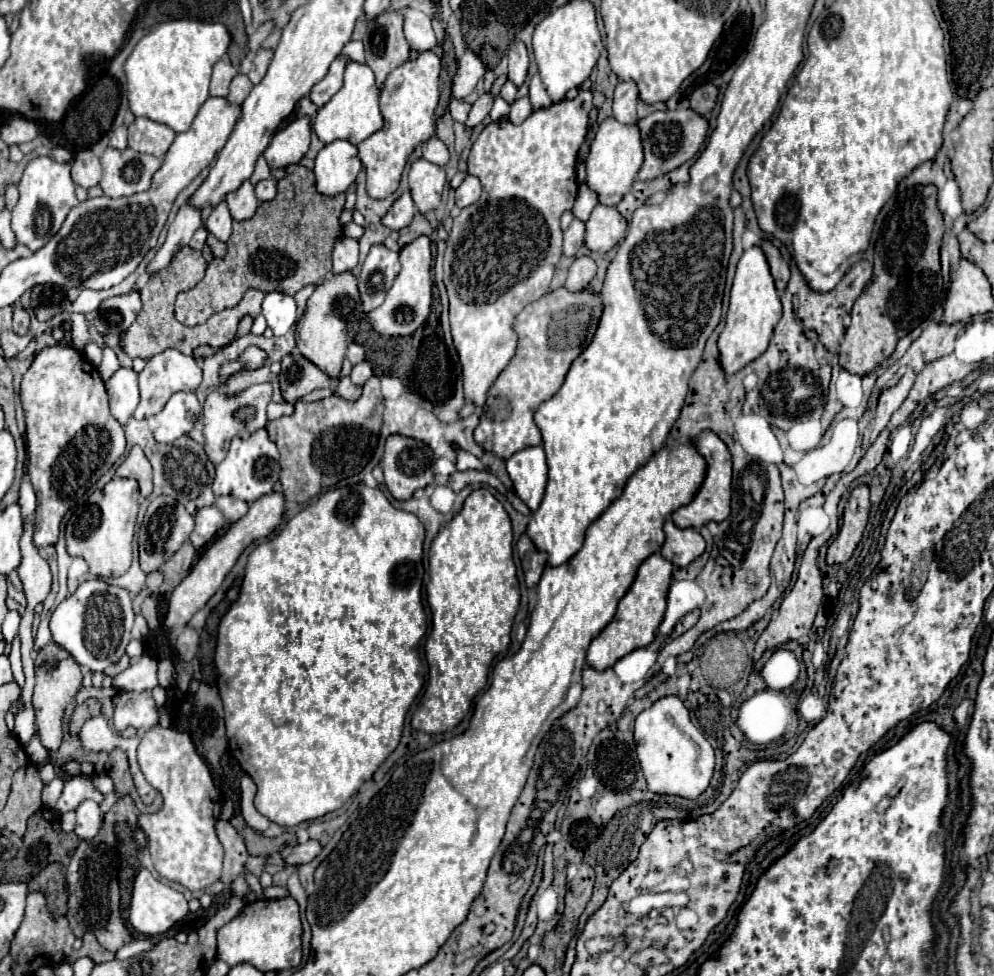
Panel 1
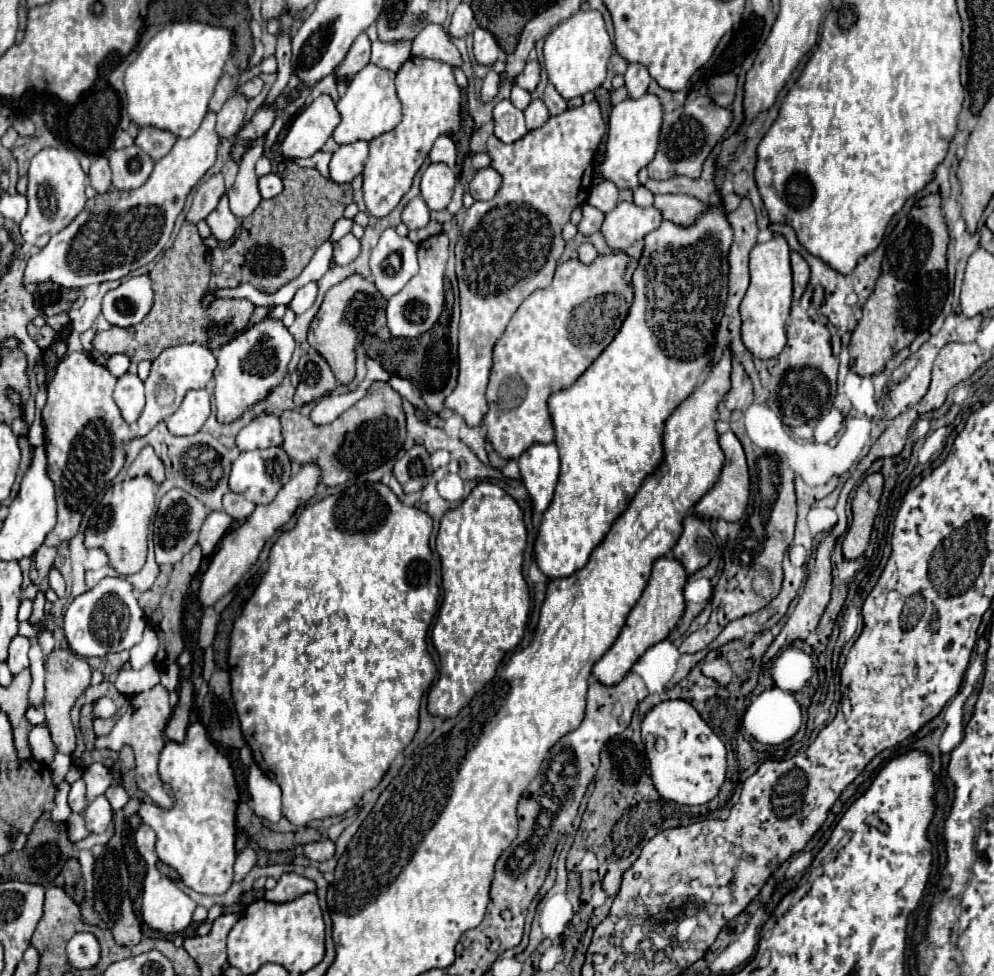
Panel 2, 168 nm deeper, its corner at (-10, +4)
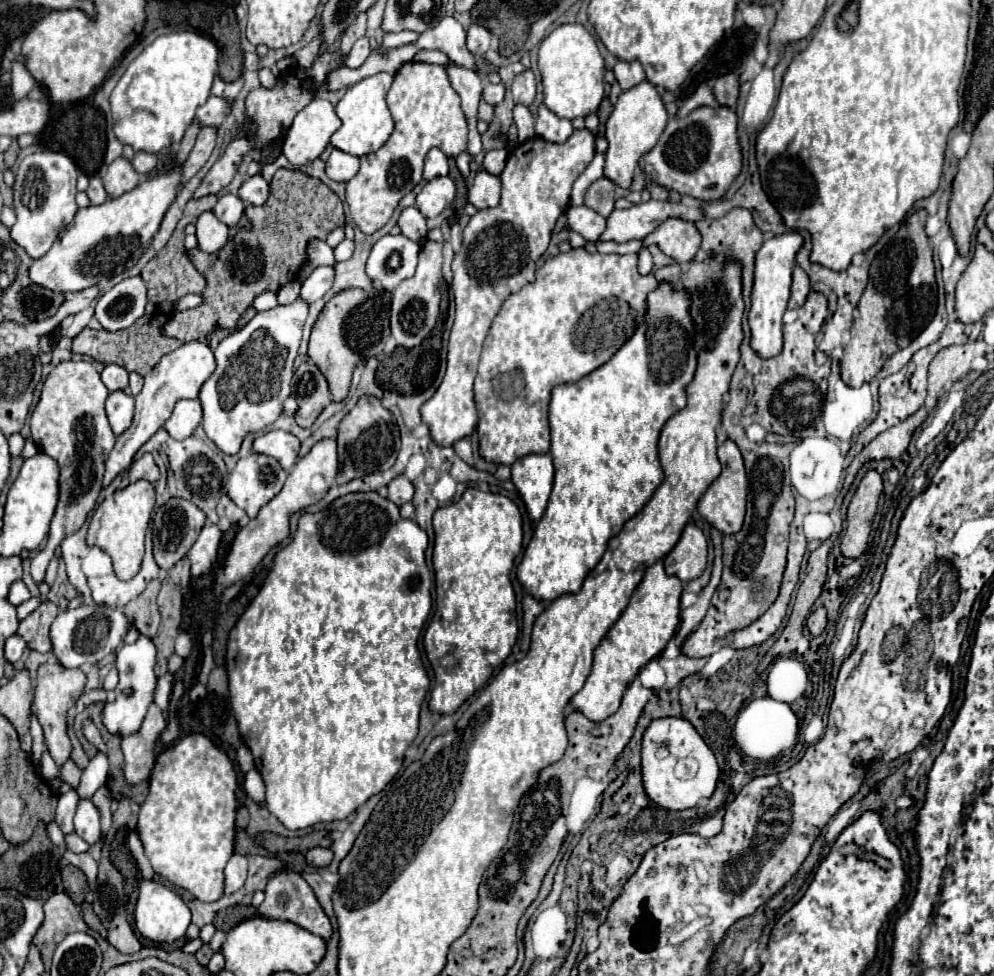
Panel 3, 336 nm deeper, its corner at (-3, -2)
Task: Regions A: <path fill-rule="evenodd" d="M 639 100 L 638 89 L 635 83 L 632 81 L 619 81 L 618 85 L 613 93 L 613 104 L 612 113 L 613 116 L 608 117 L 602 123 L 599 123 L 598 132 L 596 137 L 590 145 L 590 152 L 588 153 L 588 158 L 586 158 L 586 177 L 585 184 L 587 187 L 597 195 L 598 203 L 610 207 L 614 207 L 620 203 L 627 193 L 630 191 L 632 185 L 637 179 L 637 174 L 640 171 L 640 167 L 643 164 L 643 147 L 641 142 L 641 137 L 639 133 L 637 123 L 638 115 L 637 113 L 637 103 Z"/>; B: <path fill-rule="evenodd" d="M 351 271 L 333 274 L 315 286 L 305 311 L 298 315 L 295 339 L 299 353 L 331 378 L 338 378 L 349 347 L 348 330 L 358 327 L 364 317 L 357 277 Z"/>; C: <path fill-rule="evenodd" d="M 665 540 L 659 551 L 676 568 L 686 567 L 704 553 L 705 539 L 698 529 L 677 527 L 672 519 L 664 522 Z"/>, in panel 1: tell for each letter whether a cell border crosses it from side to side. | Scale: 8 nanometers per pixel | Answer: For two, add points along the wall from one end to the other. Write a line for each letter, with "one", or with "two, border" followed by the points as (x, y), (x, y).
A: two, border (612, 118), (626, 124), (635, 124)
B: one
C: one

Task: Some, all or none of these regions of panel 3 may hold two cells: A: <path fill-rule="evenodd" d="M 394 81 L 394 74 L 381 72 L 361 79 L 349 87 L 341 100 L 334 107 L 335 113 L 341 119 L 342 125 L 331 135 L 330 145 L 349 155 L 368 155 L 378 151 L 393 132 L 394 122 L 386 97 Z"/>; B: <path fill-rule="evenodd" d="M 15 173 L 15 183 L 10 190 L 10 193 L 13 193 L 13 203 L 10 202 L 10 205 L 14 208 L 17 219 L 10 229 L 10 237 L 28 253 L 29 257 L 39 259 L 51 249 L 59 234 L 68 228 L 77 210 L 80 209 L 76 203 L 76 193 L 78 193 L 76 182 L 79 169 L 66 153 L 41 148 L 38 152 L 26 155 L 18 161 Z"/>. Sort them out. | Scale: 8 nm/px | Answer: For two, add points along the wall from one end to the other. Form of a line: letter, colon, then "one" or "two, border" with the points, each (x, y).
A: one
B: one

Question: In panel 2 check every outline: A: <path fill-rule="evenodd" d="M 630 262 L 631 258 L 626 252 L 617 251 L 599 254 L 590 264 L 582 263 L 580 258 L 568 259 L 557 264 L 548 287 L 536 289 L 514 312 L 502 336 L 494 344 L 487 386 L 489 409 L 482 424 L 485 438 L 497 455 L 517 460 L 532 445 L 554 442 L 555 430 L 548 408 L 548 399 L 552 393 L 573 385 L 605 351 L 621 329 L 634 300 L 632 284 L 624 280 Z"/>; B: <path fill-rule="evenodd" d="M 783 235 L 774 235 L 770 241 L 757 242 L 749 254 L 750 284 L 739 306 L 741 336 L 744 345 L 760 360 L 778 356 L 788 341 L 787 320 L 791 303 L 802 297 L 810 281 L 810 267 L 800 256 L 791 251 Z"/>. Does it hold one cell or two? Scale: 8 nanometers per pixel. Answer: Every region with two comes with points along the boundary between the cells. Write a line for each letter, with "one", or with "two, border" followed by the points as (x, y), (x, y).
A: one
B: two, border (791, 251), (790, 270), (792, 273), (793, 299)

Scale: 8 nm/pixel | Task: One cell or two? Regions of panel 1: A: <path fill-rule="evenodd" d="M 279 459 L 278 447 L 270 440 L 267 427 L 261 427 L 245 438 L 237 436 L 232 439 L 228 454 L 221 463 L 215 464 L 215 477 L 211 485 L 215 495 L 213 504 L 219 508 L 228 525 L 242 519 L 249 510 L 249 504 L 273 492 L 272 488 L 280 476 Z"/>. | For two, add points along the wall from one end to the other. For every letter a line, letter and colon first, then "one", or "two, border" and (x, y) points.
A: two, border (215, 497), (231, 494), (248, 504)

